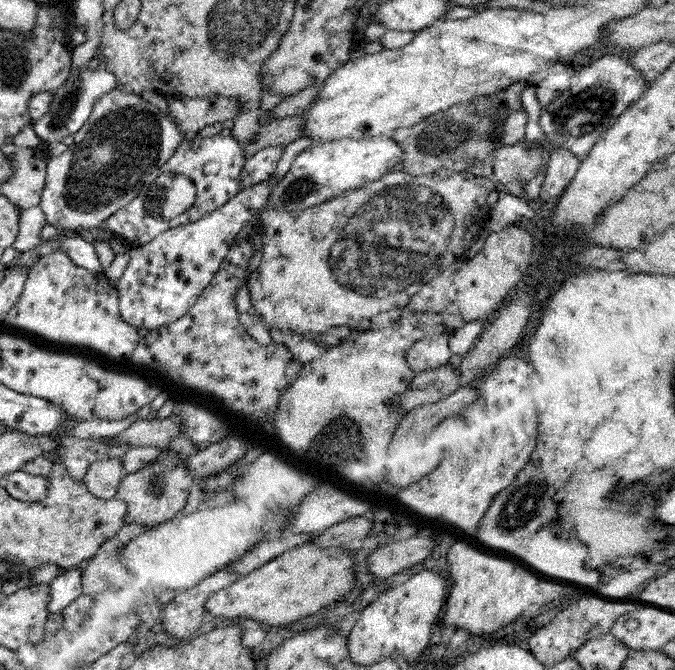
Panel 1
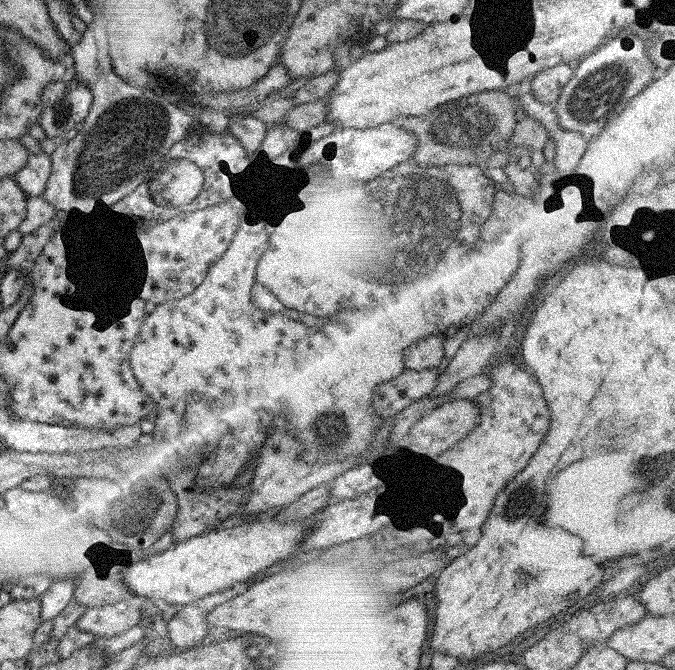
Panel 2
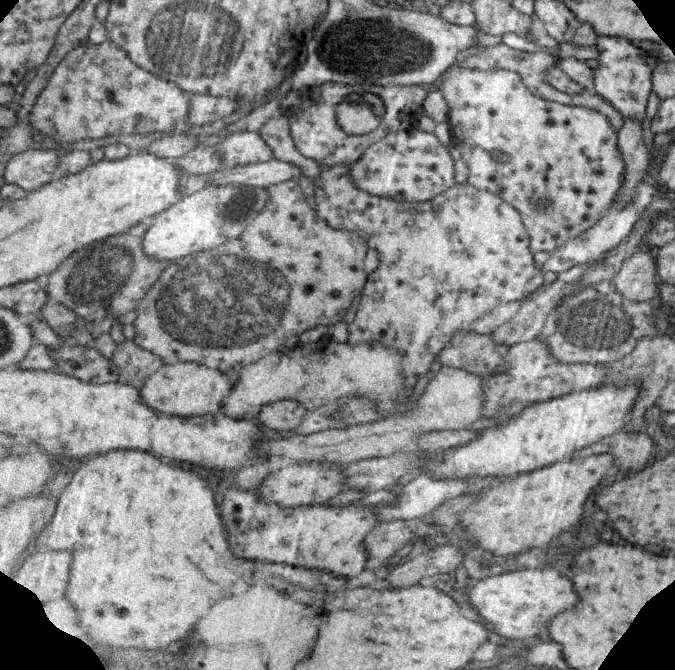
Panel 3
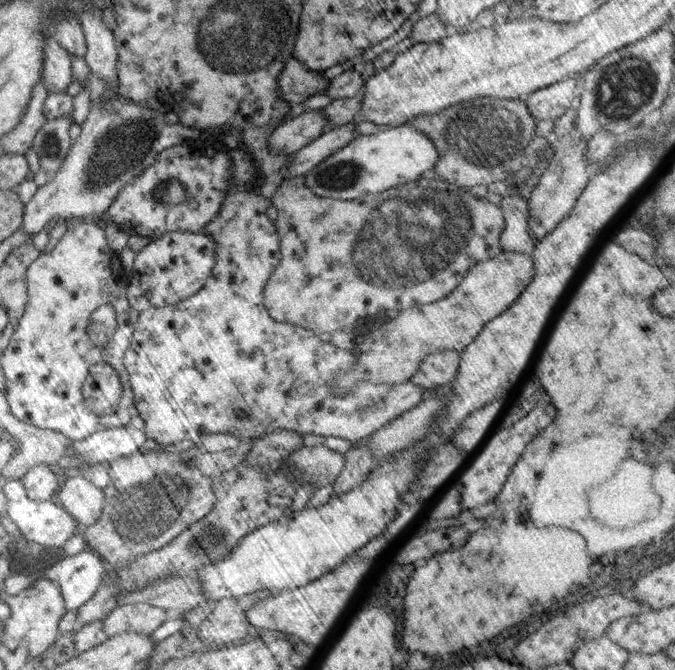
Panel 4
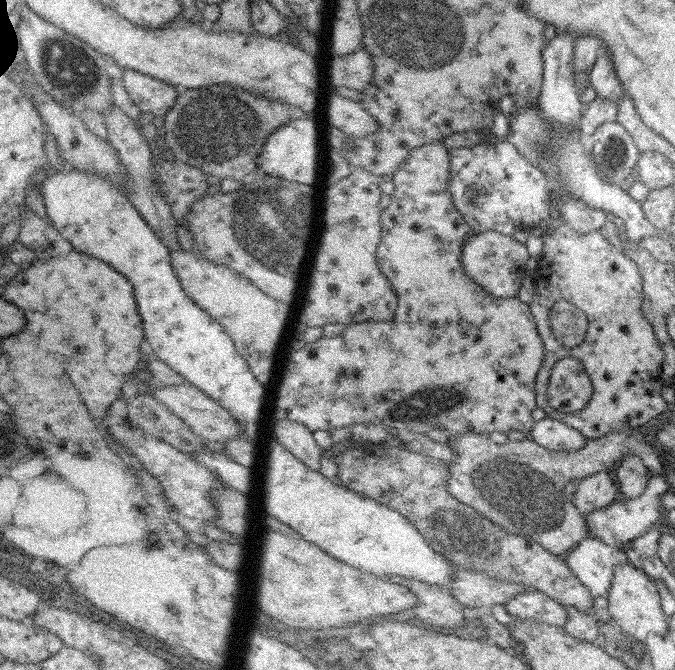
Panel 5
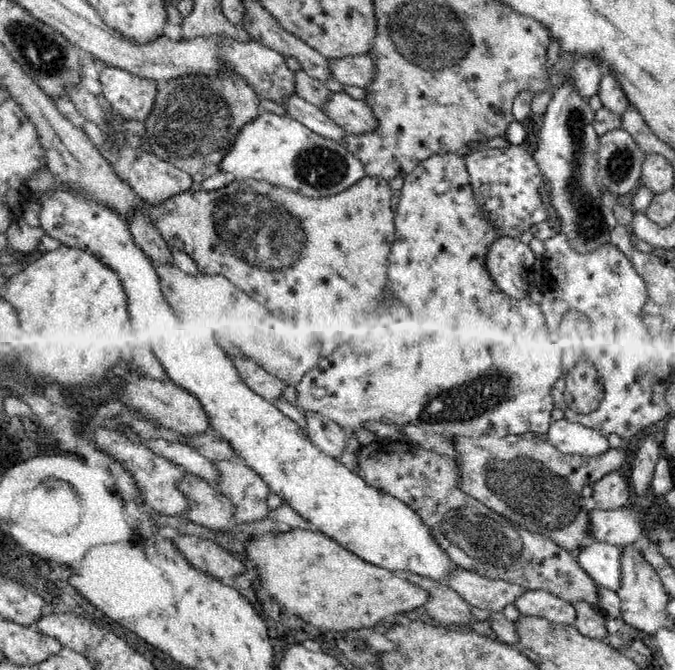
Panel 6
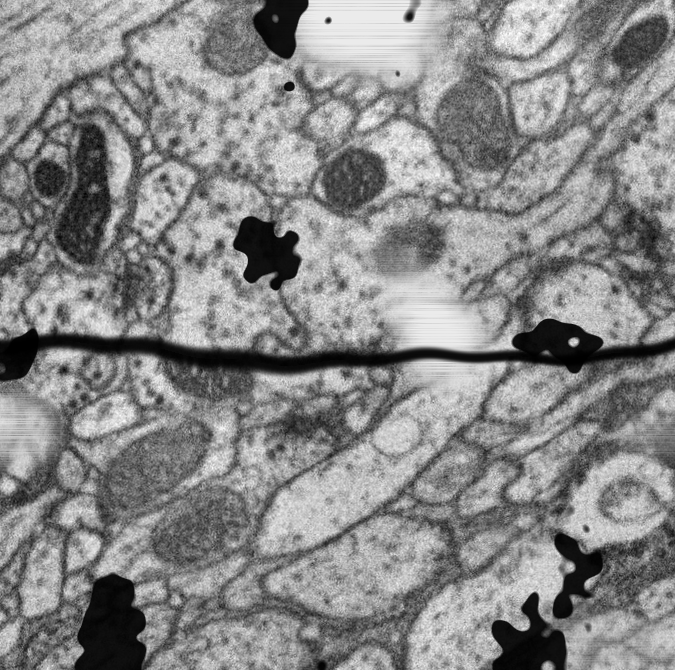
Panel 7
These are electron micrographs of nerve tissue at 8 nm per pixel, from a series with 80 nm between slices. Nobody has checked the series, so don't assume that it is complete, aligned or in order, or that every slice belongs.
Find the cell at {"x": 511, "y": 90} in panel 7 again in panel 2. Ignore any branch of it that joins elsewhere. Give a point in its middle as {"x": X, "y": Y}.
{"x": 543, "y": 86}

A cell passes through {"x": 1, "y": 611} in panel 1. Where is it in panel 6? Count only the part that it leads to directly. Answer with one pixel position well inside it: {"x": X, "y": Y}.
{"x": 643, "y": 597}

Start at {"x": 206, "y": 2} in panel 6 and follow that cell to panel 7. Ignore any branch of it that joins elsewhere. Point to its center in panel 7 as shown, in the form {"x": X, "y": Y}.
{"x": 466, "y": 111}

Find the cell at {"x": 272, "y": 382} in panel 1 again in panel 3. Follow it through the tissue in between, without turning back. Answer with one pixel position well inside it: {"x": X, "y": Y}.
{"x": 447, "y": 263}

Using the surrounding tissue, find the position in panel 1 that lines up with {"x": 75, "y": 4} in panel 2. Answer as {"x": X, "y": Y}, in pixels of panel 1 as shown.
{"x": 70, "y": 15}

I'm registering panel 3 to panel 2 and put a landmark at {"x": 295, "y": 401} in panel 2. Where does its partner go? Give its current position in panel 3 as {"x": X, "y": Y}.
{"x": 406, "y": 359}

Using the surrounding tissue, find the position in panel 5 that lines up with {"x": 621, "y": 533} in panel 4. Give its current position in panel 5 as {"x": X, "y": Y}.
{"x": 47, "y": 544}

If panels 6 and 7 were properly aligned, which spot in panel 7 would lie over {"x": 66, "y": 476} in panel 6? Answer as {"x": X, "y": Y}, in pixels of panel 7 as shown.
{"x": 614, "y": 469}

